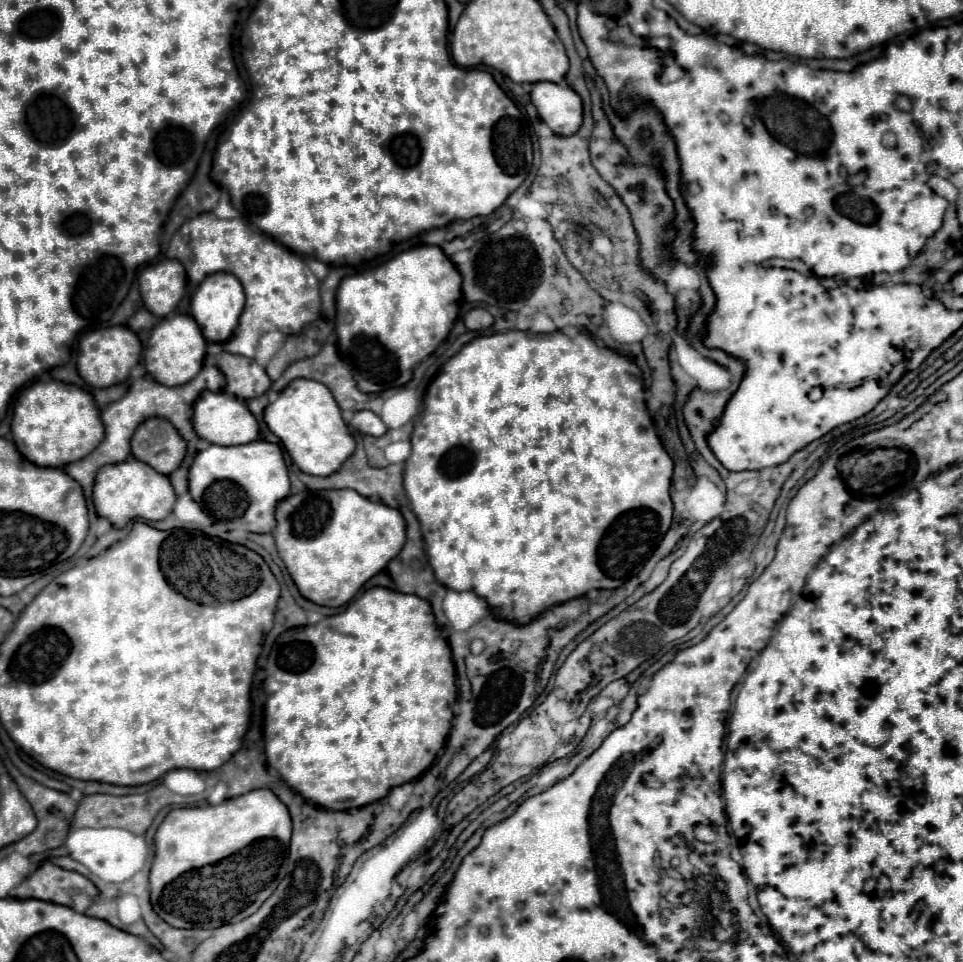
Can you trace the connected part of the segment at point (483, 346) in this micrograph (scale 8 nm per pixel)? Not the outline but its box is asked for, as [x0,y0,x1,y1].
[403,330,673,624]

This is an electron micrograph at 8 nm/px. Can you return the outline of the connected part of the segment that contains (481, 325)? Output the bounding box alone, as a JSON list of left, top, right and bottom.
[465,308,493,332]

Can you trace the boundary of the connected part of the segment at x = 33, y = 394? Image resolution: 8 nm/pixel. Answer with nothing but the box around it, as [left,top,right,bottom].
[13,380,103,468]

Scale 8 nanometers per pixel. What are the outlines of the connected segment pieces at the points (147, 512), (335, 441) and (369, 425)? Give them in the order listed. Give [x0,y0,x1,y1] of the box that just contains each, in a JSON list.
[[93,458,175,528],[265,380,355,476],[351,410,387,436]]

